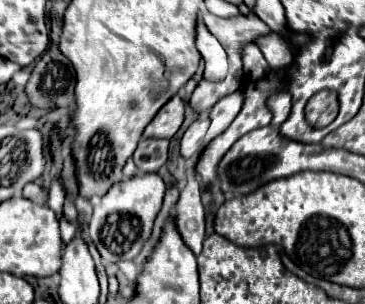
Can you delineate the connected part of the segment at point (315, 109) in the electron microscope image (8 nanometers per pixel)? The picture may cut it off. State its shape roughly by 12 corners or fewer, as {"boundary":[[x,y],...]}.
{"boundary":[[335,91],[315,93],[305,106],[307,123],[327,127],[339,111]]}

